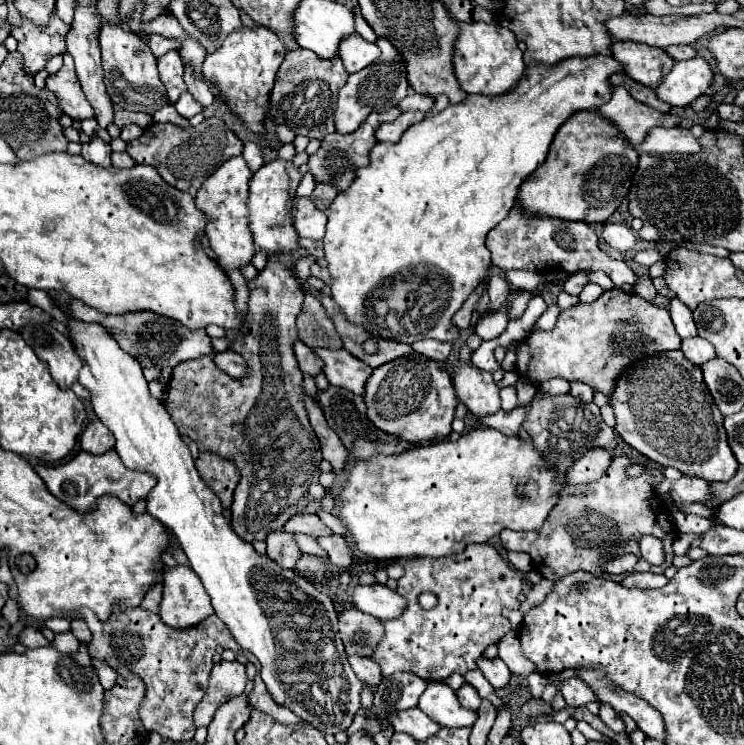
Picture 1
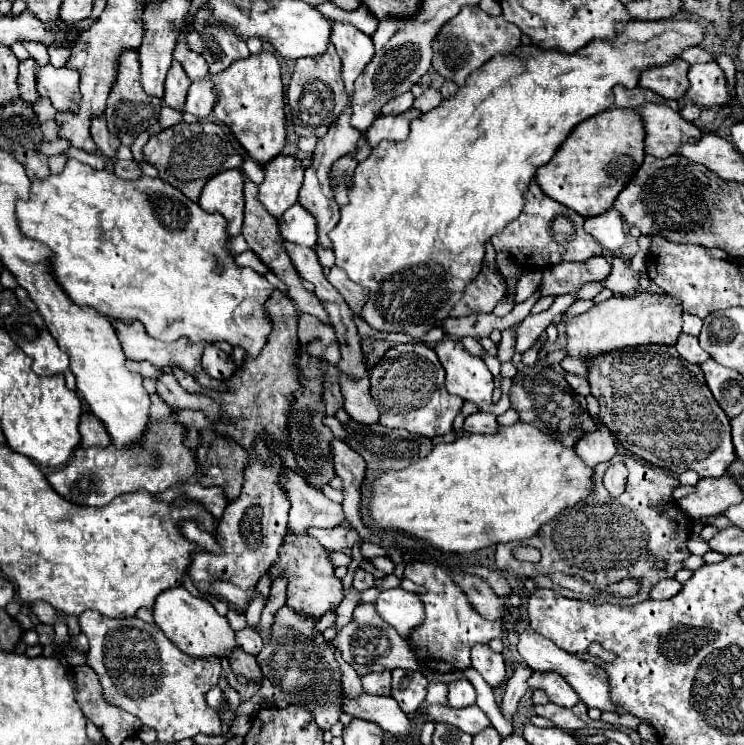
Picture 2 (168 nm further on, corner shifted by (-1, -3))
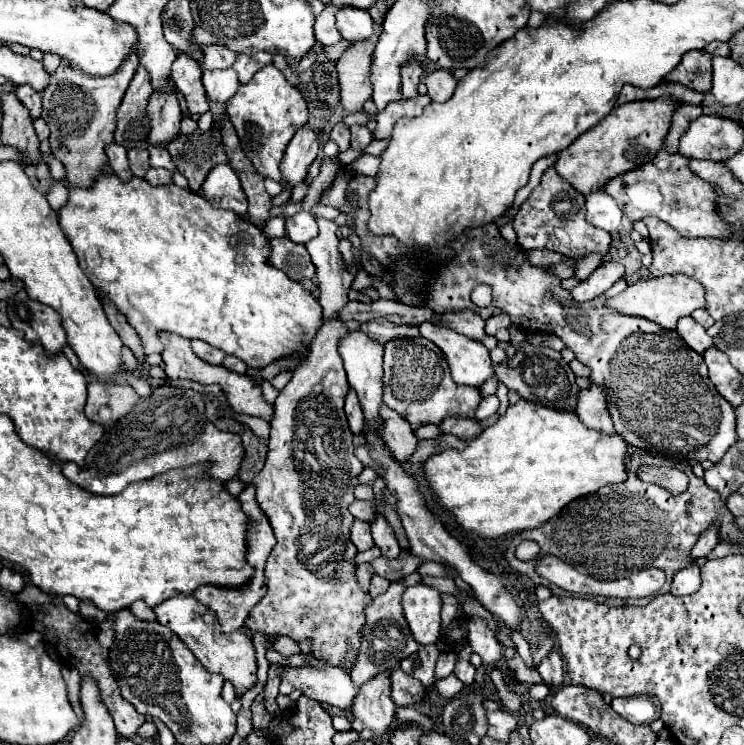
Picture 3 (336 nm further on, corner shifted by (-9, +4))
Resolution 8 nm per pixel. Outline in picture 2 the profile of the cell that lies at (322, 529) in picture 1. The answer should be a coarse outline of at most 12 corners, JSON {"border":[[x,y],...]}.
{"border":[[343,527],[307,529],[329,551],[353,547],[355,531]]}

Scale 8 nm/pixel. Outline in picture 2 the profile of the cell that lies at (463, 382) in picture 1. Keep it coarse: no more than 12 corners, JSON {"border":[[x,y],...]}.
{"border":[[453,339],[435,353],[447,391],[489,411],[493,375]]}

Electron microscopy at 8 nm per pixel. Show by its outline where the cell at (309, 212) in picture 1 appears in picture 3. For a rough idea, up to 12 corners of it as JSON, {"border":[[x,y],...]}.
{"border":[[301,211],[285,221],[285,236],[307,244],[317,236],[310,212]]}

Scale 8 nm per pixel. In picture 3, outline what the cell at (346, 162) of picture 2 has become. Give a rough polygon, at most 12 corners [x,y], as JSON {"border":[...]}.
{"border":[[351,126],[351,148],[363,150],[373,140],[367,126]]}

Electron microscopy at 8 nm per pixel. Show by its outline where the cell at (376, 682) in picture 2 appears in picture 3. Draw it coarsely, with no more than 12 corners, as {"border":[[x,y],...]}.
{"border":[[391,672],[391,698],[397,706],[427,700],[419,680]]}

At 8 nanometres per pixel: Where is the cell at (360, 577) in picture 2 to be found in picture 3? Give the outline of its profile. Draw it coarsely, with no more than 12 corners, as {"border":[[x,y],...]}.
{"border":[[373,576],[369,594],[377,596],[389,588],[389,580]]}

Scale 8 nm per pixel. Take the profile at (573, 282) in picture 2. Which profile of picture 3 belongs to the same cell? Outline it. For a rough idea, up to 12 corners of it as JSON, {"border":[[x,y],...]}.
{"border":[[589,254],[575,264],[575,278],[589,278],[601,254]]}

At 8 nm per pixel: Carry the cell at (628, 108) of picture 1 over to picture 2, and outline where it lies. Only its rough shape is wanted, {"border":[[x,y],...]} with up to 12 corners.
{"border":[[669,105],[635,107],[645,153],[671,157],[701,131]]}

